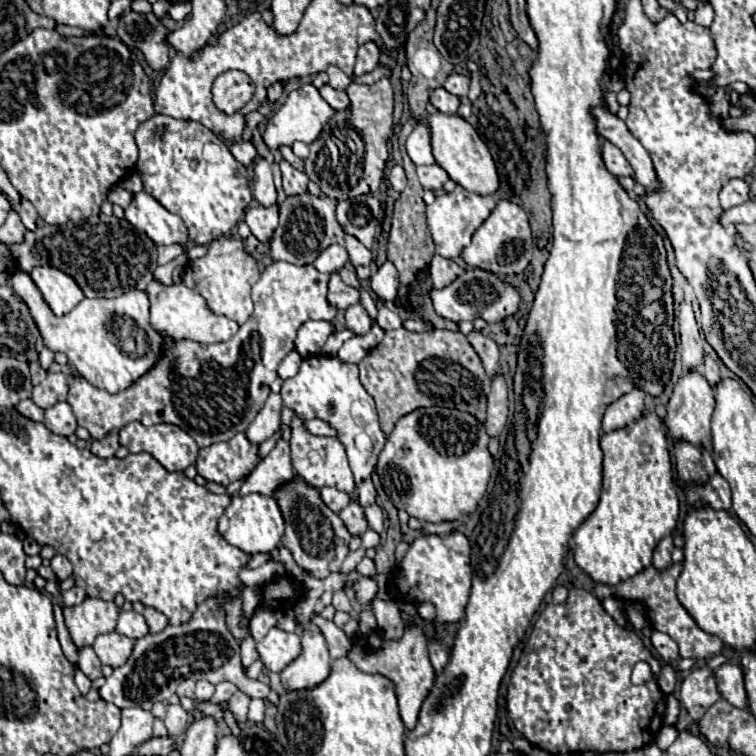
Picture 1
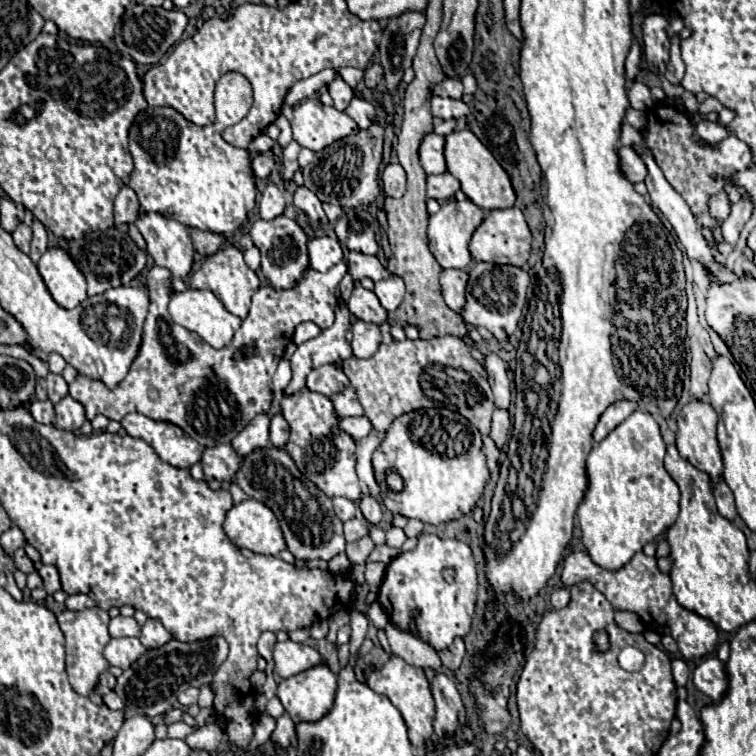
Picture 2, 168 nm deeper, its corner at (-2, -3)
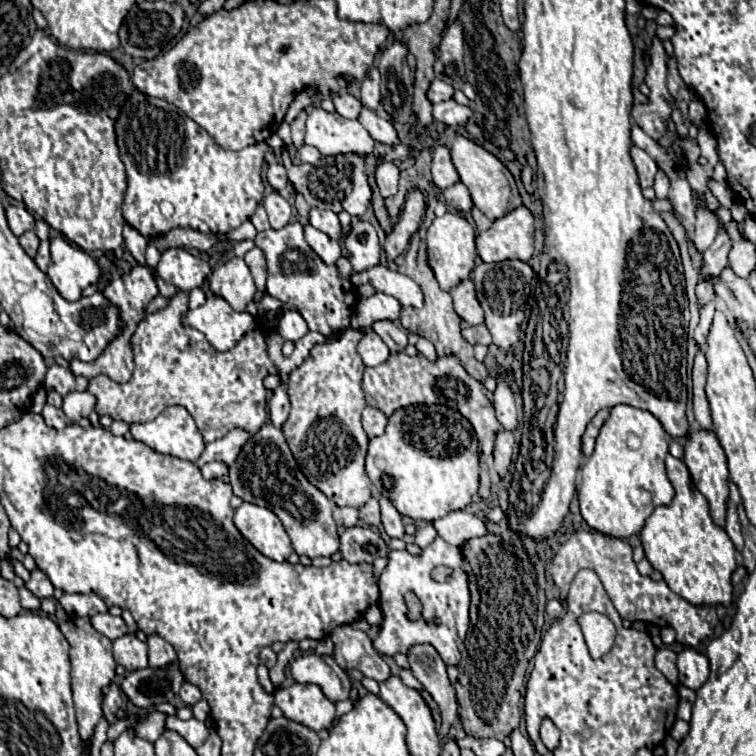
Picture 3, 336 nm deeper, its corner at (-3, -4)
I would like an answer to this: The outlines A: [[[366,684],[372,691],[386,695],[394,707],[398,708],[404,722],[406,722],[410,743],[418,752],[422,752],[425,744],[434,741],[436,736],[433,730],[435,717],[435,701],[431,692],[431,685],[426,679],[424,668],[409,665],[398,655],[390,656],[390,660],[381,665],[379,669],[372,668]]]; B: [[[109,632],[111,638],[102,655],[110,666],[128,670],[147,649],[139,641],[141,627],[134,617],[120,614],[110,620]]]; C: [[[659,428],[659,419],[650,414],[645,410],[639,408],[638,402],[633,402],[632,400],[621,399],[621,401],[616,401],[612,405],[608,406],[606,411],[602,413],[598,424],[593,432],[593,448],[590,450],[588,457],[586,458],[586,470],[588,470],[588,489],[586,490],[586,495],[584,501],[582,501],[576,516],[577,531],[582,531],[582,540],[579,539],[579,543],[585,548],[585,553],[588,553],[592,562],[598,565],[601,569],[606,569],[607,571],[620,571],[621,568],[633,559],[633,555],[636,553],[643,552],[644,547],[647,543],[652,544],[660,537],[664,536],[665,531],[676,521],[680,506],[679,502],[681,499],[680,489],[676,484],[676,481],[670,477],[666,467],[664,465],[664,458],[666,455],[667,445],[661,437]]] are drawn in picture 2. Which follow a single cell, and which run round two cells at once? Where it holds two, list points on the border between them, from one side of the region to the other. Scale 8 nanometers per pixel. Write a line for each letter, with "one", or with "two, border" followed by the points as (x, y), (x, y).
A: one
B: two, border (111, 638), (123, 636), (136, 636), (138, 638)
C: two, border (639, 409), (634, 410), (601, 440), (593, 444)

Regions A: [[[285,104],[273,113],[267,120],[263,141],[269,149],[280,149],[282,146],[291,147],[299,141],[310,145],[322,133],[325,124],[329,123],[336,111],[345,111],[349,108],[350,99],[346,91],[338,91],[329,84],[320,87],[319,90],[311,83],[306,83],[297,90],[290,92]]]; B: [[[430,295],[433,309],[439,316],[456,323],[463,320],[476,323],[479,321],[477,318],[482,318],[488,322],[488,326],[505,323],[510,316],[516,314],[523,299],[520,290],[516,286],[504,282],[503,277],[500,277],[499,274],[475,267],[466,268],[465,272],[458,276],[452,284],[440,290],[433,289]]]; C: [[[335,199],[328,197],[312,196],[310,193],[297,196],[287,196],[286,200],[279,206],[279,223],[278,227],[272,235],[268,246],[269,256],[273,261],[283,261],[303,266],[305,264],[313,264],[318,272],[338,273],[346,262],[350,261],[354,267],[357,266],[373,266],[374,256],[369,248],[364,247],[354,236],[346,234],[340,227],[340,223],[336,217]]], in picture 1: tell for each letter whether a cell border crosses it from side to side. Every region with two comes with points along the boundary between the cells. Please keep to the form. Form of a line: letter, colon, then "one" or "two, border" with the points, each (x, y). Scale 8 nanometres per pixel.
A: two, border (319, 90), (319, 93), (337, 110)
B: one
C: two, border (349, 260), (345, 249), (339, 243), (332, 243), (313, 260), (313, 263)

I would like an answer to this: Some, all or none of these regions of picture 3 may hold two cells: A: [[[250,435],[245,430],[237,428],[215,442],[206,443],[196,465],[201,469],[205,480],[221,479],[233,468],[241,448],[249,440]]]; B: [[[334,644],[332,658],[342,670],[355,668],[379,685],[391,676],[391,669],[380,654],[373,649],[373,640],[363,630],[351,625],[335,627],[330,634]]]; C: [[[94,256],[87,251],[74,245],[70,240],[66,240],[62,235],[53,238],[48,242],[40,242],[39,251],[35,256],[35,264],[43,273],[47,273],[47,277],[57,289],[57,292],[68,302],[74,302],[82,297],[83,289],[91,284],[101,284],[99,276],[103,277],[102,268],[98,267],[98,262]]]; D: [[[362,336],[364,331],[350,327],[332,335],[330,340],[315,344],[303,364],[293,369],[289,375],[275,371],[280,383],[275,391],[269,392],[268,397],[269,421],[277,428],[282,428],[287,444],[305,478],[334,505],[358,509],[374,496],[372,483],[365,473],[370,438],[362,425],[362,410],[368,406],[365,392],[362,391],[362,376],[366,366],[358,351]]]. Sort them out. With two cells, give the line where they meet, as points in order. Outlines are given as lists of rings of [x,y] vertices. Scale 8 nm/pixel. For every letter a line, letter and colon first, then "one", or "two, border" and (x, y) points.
A: two, border (200, 467), (214, 460), (221, 461), (229, 467)
B: one
C: two, border (50, 241), (50, 261), (46, 272)
D: two, border (288, 375), (287, 395), (289, 411), (282, 427)

